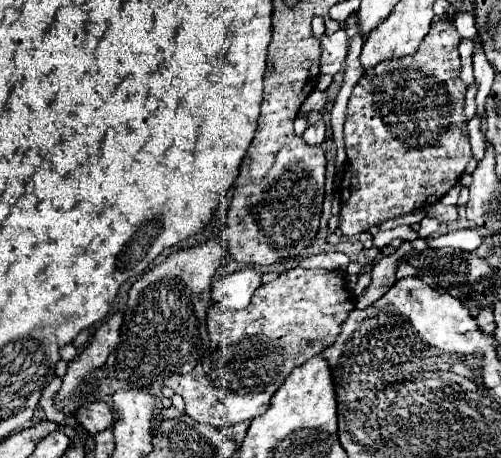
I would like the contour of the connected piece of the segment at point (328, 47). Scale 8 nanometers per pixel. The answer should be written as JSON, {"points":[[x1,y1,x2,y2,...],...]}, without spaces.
{"points":[[338,29,334,35,322,39,322,59,320,59,322,73,336,75,342,71,346,61,346,47,348,47,348,35,344,29]]}

